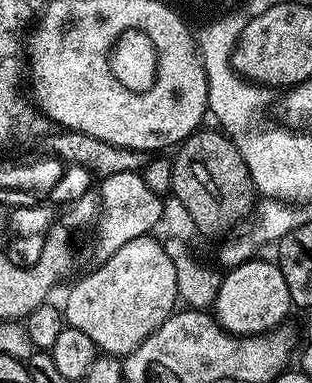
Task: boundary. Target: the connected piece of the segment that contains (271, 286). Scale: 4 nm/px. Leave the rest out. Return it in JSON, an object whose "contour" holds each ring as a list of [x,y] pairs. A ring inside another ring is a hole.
{"contour":[[[252,258],[234,265],[228,276],[219,282],[217,298],[213,305],[213,315],[219,325],[233,336],[259,336],[280,327],[283,320],[293,312],[289,286],[285,274],[281,274],[278,263]]]}

